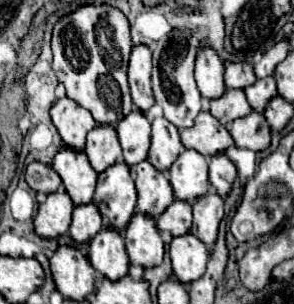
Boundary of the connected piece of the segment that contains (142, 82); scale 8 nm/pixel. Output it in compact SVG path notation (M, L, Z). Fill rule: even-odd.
M143 43L133 45L129 59L129 87L135 107L147 111L155 99L151 91L151 49Z

